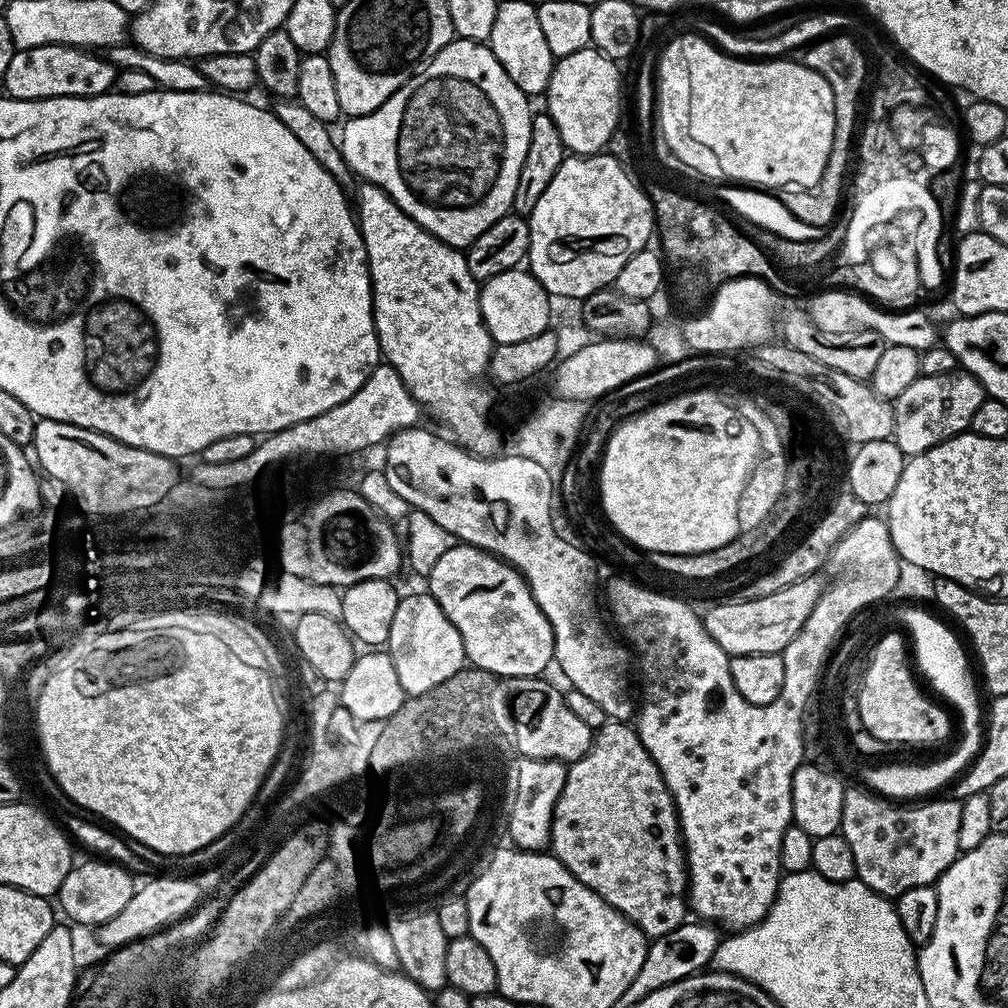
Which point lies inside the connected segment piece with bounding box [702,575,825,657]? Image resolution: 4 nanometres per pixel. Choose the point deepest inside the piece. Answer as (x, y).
(763, 625)

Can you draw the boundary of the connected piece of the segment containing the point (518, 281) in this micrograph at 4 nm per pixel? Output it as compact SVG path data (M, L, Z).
M523 267L511 268L480 284L480 309L486 330L496 344L522 342L534 334L549 331L553 301L531 271Z

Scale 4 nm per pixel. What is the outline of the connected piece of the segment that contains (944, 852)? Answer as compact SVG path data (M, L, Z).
M845 787L839 830L840 835L846 838L846 842L850 842L850 850L854 850L854 866L859 880L868 888L873 888L879 896L889 898L901 896L914 886L935 885L961 853L958 846L958 822L962 818L960 801L951 798L932 798L927 802L913 803L913 808L899 808L899 803L877 795L867 787L859 787Z

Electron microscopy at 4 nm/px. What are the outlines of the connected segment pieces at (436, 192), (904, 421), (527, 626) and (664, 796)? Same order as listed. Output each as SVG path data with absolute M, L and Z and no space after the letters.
M453 38L435 58L429 60L398 90L394 90L394 94L390 94L390 98L386 98L386 102L382 102L378 110L365 116L353 116L343 121L343 124L345 123L344 137L341 135L338 140L340 153L344 155L349 169L355 175L357 172L361 176L359 178L361 181L386 190L386 194L390 194L390 198L394 198L394 202L398 202L400 209L410 218L414 218L414 222L418 222L422 230L426 230L434 238L446 242L452 248L467 250L478 238L478 234L486 234L486 230L490 230L490 226L494 226L498 218L512 212L514 190L518 190L518 174L522 174L522 162L526 162L526 150L530 146L530 126L534 109L528 104L531 104L529 97L525 96L522 90L518 90L518 86L514 86L514 78L510 78L510 74L502 70L502 62L494 58L492 49L487 43Z
M957 370L933 376L920 375L917 380L910 382L910 386L906 386L906 390L902 390L902 394L898 394L898 398L894 401L892 439L895 440L898 450L902 450L902 454L906 458L922 454L926 450L938 446L943 440L949 440L952 436L959 436L961 432L969 431L974 418L974 410L978 410L978 406L982 406L985 399L984 387L969 372Z
M456 542L426 577L427 591L462 634L467 663L499 678L540 676L554 660L554 634L524 577L498 556Z
M604 723L602 727L595 729L592 745L587 754L568 765L566 786L562 786L562 794L554 806L554 814L552 815L550 852L551 855L560 859L562 866L566 866L566 870L570 870L570 874L574 874L574 878L578 878L578 882L582 882L587 888L594 890L594 894L598 894L610 906L614 906L614 910L618 910L627 920L634 922L649 938L670 934L670 930L674 930L678 925L685 923L687 916L684 915L689 915L690 905L685 896L688 890L688 865L680 834L680 820L676 816L674 798L666 786L664 775L658 770L654 758L650 758L646 746L642 746L640 736L631 723Z

